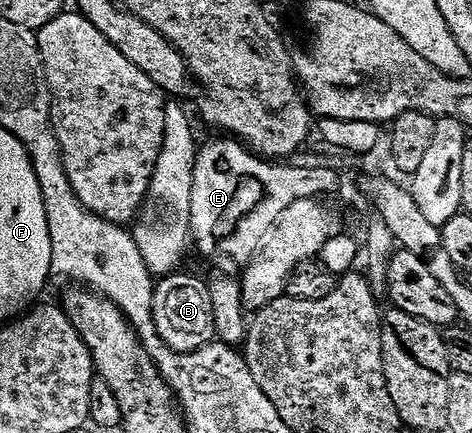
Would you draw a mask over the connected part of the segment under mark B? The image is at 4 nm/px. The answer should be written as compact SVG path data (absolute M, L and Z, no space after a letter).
M186 272L172 273L155 284L152 290L154 302L149 310L156 319L156 331L160 339L164 339L164 343L177 353L195 353L198 349L207 348L215 340L210 286L203 278L201 281Z

